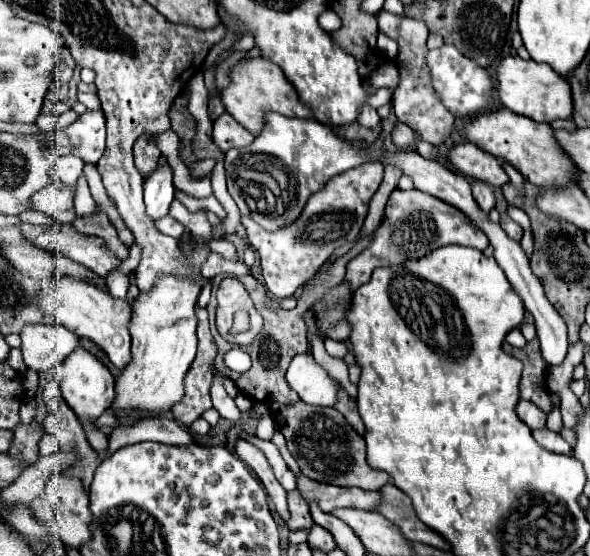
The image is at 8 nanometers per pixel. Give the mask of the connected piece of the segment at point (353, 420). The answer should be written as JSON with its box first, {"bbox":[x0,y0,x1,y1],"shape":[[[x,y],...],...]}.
{"bbox":[335,391,365,435],"shape":[[[341,391],[341,397],[337,401],[337,407],[335,407],[339,413],[343,413],[343,417],[347,419],[347,423],[359,433],[359,435],[365,435],[365,429],[363,429],[363,421],[357,413],[357,401],[351,399],[345,391]]]}

